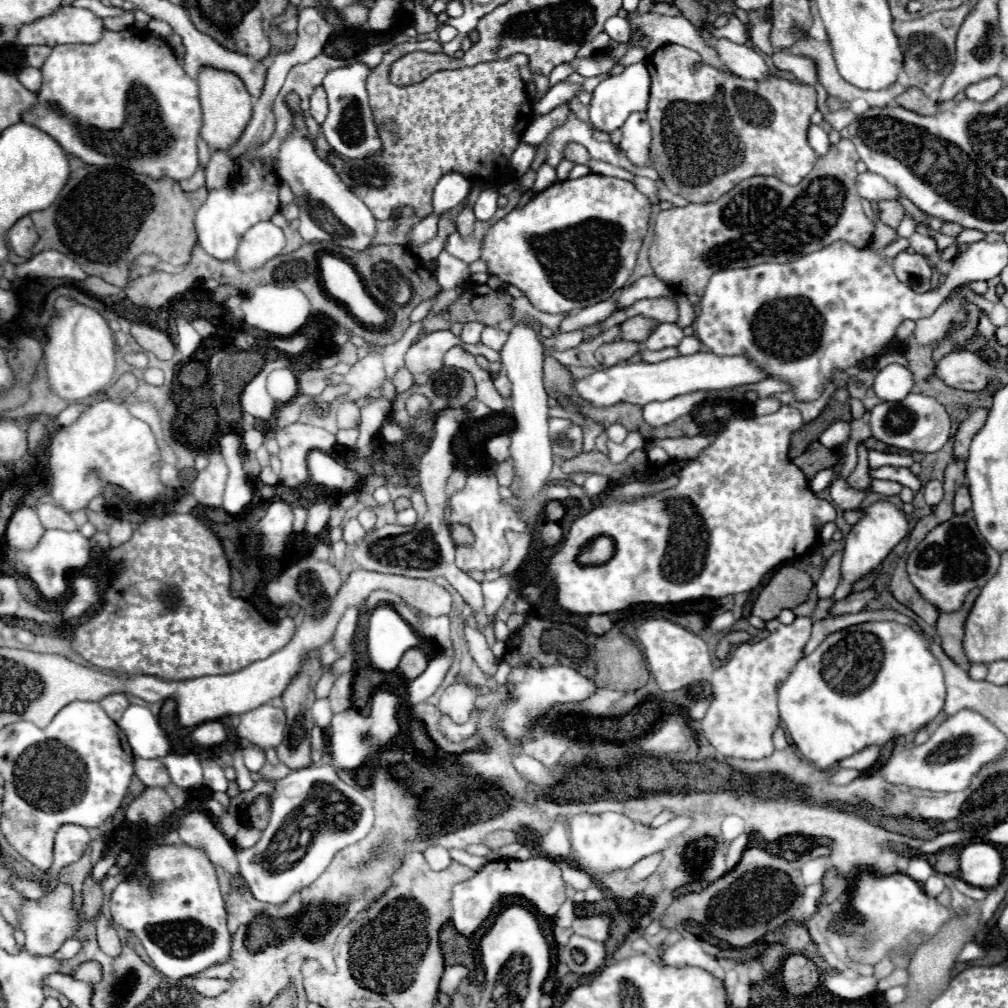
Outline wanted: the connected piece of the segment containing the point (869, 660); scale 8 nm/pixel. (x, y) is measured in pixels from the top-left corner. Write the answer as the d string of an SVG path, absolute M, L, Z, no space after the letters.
M866 622L866 624L856 624L852 628L844 628L840 632L834 632L830 634L812 654L804 656L792 676L788 676L788 680L780 686L778 690L778 706L780 706L780 718L784 720L794 744L798 746L798 750L802 752L802 756L806 760L810 760L814 766L822 768L822 770L828 770L832 766L836 766L842 758L848 758L860 750L864 750L866 746L884 746L888 740L892 738L898 738L898 736L906 736L922 726L926 726L932 718L938 716L938 712L942 710L944 706L944 698L946 698L946 686L944 686L944 672L940 668L940 662L932 656L930 648L928 648L928 640L918 634L916 630L912 630L910 626L904 626L904 624L896 624L896 622Z

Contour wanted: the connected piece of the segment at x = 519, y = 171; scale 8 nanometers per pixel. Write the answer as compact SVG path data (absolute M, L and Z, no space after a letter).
M518 144L518 148L514 150L514 154L510 158L510 164L512 164L512 170L514 170L516 178L522 178L526 174L526 170L530 168L530 164L534 160L534 154L536 154L536 146Z

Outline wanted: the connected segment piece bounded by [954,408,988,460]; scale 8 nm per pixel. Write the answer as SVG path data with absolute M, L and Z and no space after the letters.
M976 408L958 428L956 432L956 440L954 440L954 460L966 460L968 458L968 446L972 442L972 438L978 434L978 430L984 426L986 422L986 414L988 410L984 408Z

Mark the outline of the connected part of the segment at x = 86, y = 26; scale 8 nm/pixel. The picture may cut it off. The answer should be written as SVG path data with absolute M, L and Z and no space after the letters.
M60 6L52 14L38 18L30 24L24 24L16 40L22 46L28 44L76 44L76 42L86 42L94 44L100 40L104 32L102 20L92 14L90 10L76 8L76 6Z

